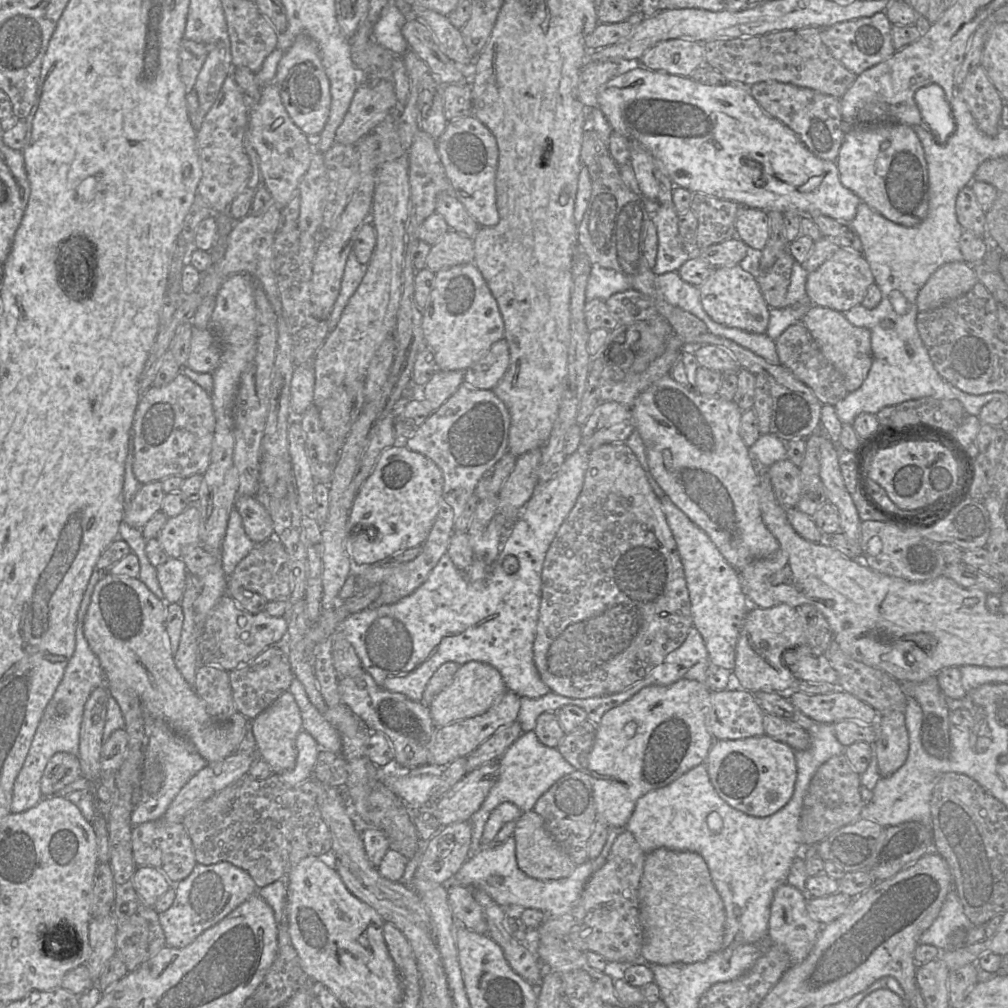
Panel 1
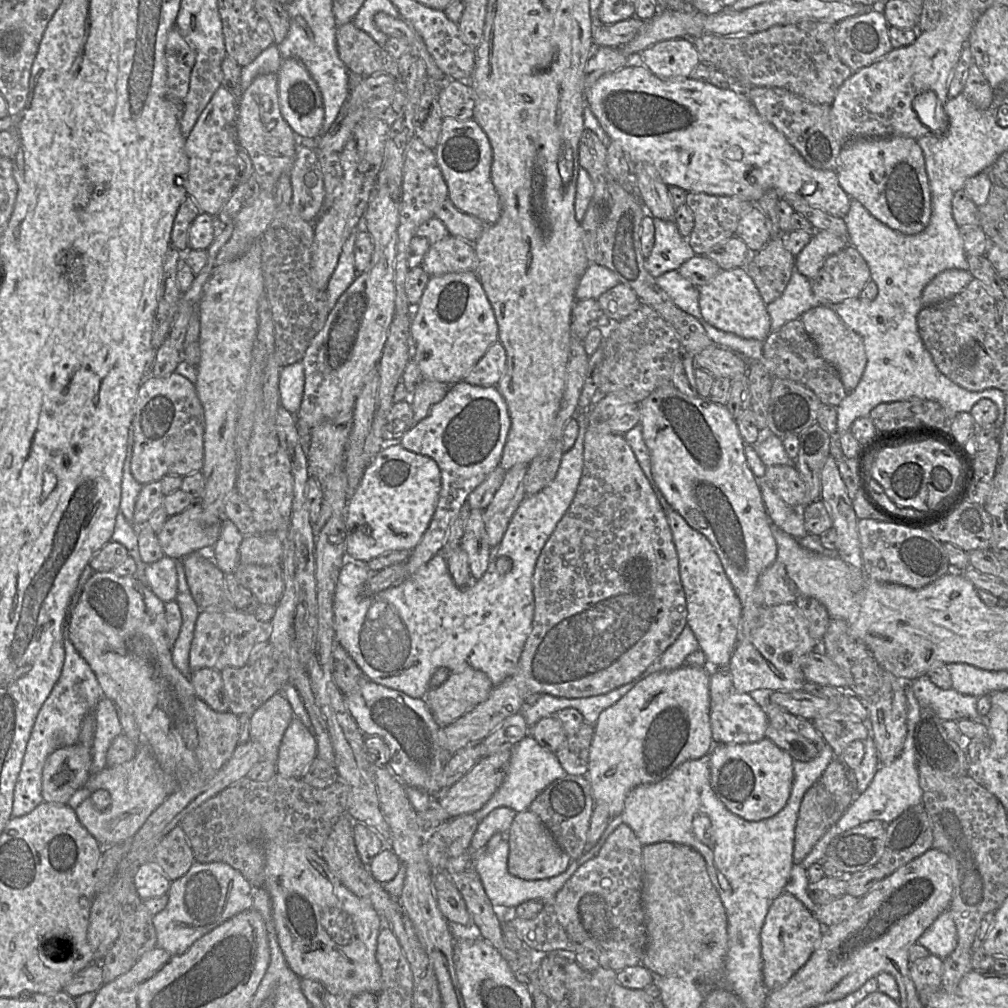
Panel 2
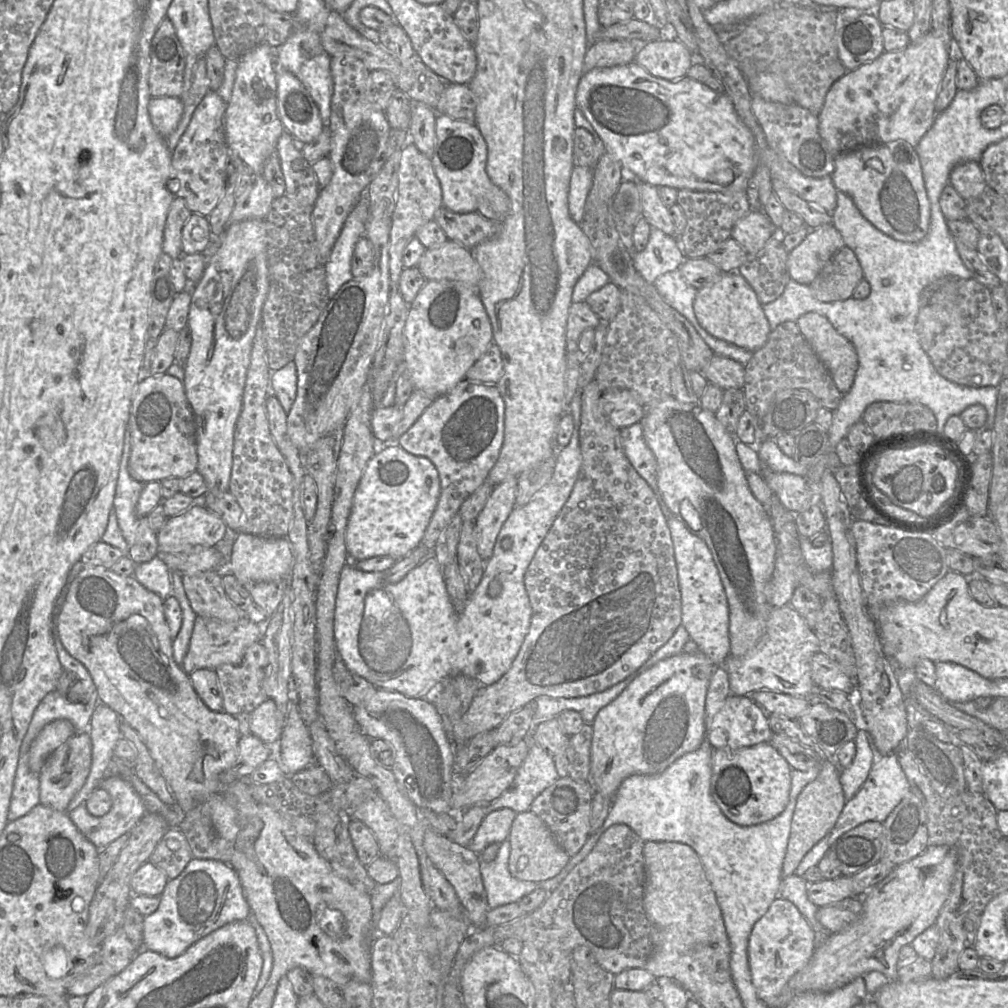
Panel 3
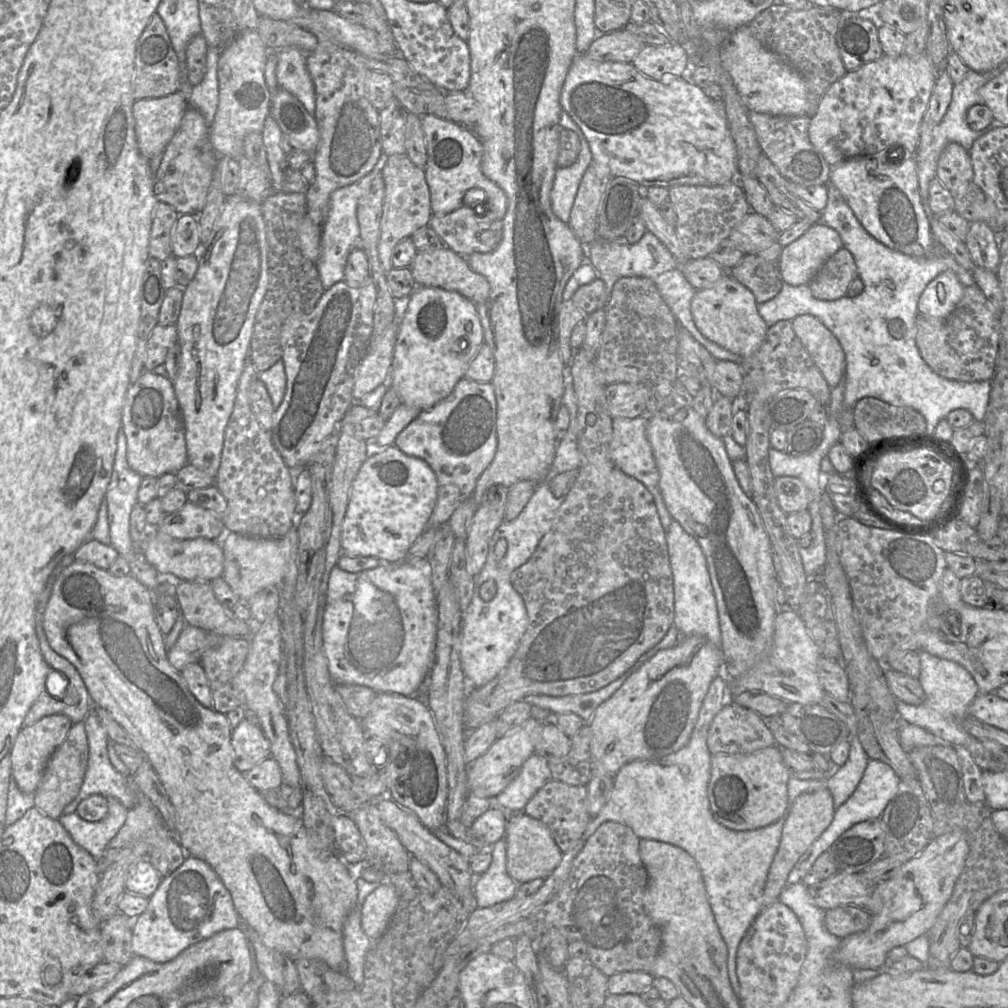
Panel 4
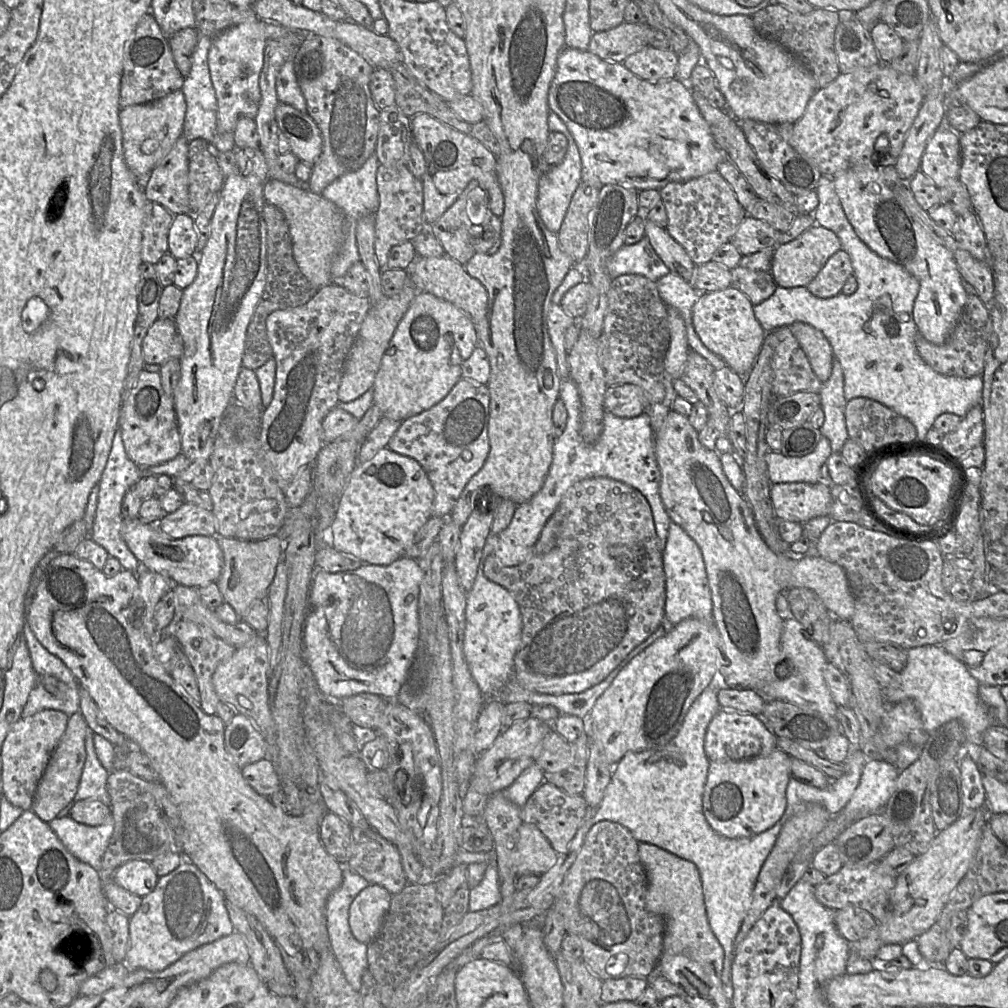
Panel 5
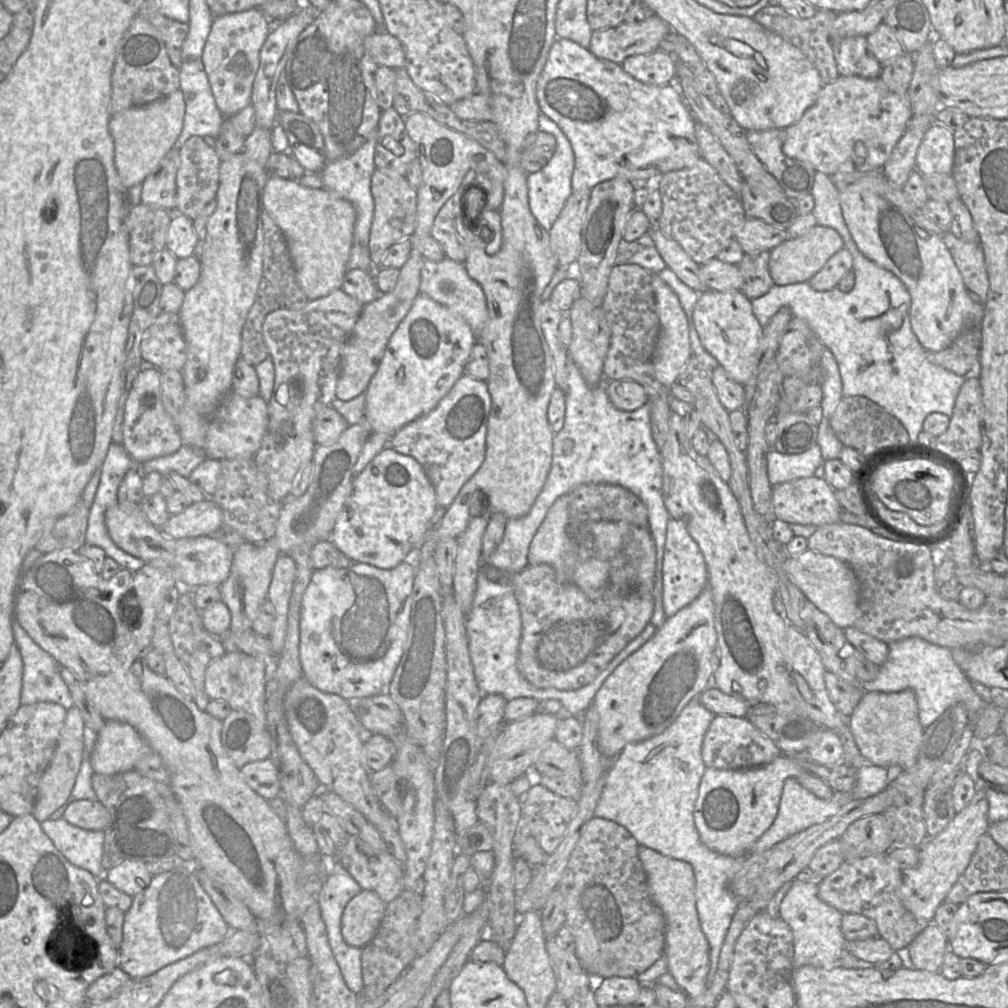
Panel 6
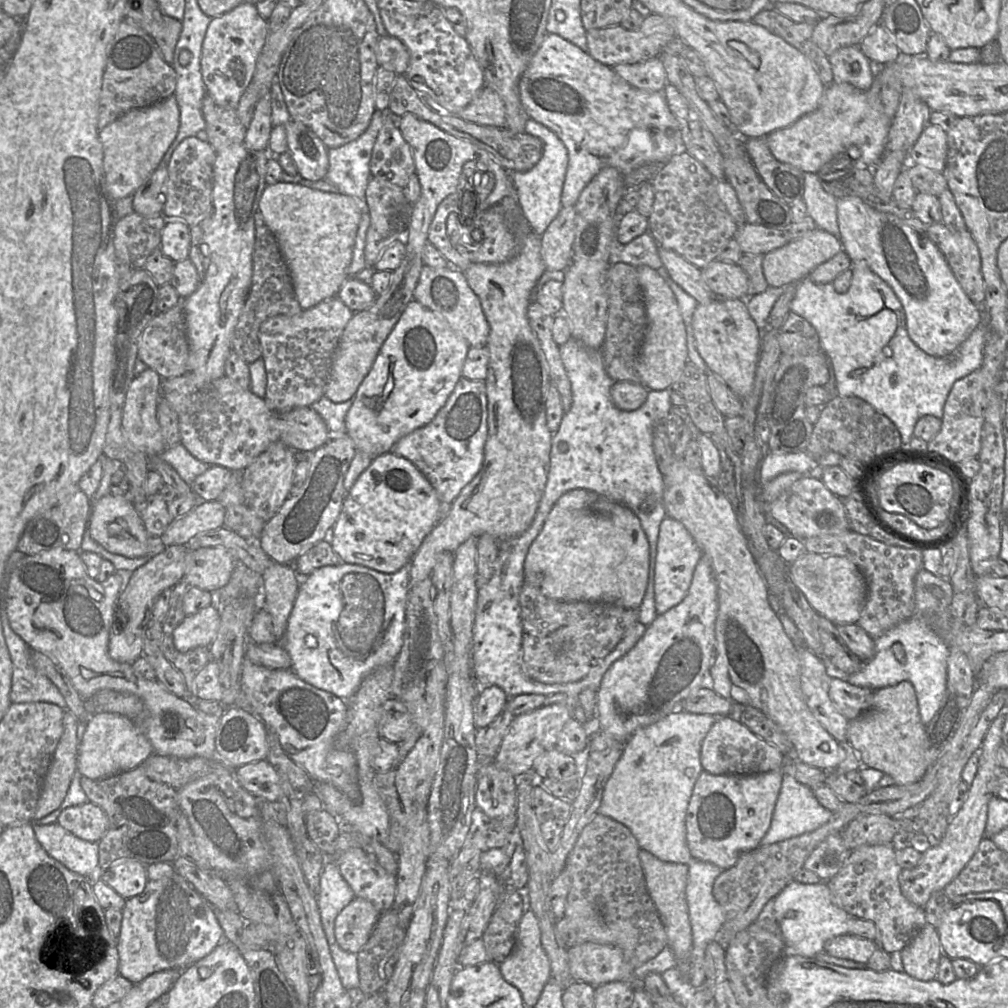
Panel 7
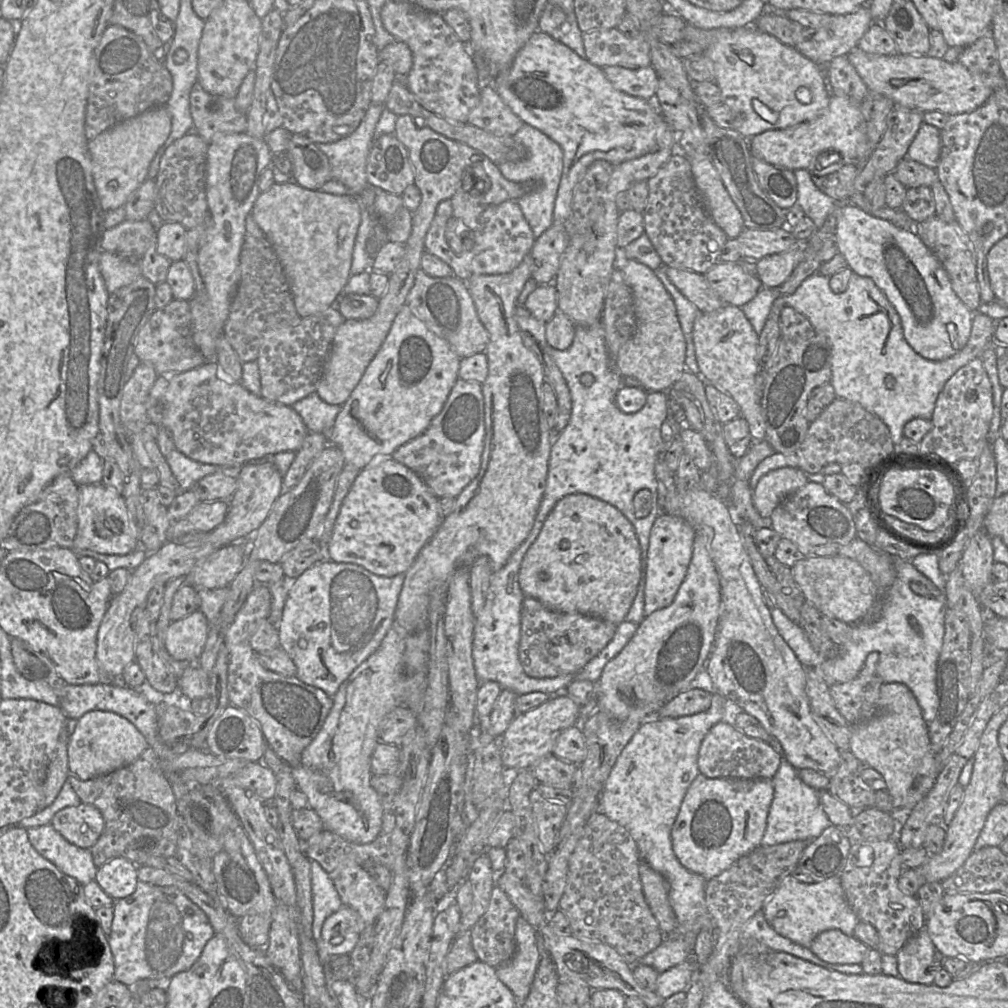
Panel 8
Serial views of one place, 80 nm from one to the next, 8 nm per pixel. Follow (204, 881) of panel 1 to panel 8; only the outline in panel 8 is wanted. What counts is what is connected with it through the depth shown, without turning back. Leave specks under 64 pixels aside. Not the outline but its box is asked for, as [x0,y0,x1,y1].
[107,881,216,988]

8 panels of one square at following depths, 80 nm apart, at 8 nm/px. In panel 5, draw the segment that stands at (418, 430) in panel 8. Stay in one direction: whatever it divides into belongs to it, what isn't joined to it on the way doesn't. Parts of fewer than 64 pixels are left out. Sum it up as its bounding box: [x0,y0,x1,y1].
[372,293,477,422]

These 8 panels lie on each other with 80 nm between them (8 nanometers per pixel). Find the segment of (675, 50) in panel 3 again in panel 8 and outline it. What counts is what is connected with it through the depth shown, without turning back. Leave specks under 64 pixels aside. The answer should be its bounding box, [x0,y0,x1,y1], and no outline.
[602,66,659,102]

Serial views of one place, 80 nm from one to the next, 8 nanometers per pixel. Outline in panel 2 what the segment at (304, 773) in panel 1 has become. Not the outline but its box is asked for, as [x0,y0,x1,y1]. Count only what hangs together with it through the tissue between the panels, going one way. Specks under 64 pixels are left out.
[276,717,317,778]

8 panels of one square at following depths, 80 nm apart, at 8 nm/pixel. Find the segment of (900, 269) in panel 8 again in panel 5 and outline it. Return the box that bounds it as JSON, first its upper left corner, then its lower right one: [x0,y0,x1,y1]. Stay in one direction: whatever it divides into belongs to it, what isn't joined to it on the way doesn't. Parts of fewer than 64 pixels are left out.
[832,165,967,345]

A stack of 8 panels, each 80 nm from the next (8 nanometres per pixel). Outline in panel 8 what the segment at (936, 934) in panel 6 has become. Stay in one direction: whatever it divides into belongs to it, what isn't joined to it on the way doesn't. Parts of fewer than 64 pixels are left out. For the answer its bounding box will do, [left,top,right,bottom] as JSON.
[896,927,936,984]

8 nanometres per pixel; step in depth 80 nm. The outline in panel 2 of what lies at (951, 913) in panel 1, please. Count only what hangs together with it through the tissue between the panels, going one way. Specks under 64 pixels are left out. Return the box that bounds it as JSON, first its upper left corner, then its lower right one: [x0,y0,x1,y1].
[917,909,957,959]

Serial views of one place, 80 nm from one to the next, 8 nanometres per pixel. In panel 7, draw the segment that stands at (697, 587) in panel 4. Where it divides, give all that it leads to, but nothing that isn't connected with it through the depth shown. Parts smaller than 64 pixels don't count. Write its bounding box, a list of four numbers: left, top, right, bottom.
[654,519,703,615]

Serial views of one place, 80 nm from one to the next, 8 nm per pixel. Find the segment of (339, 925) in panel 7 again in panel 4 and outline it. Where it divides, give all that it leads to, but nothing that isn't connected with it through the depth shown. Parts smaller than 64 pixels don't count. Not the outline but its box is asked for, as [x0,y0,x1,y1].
[361,884,399,941]

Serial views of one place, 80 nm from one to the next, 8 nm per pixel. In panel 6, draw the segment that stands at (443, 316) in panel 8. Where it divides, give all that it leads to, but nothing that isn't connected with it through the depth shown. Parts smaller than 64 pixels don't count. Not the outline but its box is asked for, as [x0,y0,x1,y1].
[420,257,488,334]

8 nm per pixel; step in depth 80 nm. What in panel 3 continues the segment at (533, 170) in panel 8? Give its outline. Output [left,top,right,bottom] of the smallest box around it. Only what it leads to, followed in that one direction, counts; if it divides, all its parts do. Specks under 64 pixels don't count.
[568,166,593,224]

